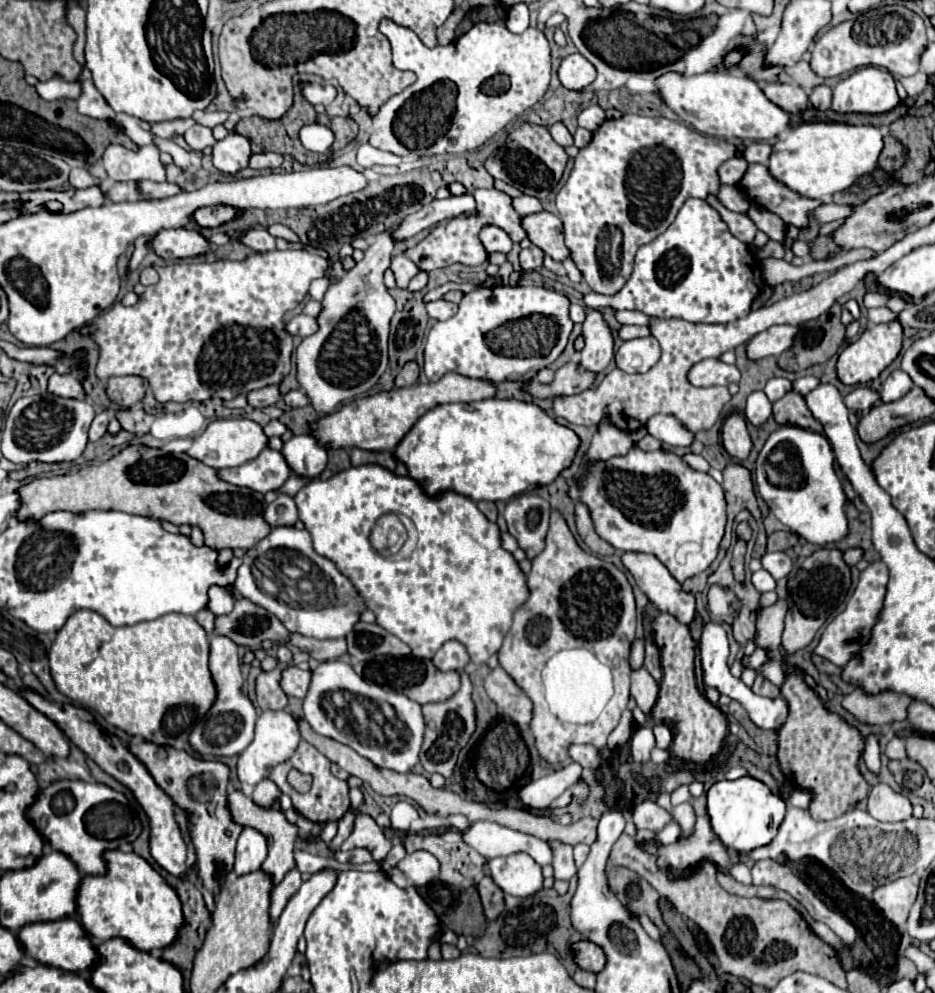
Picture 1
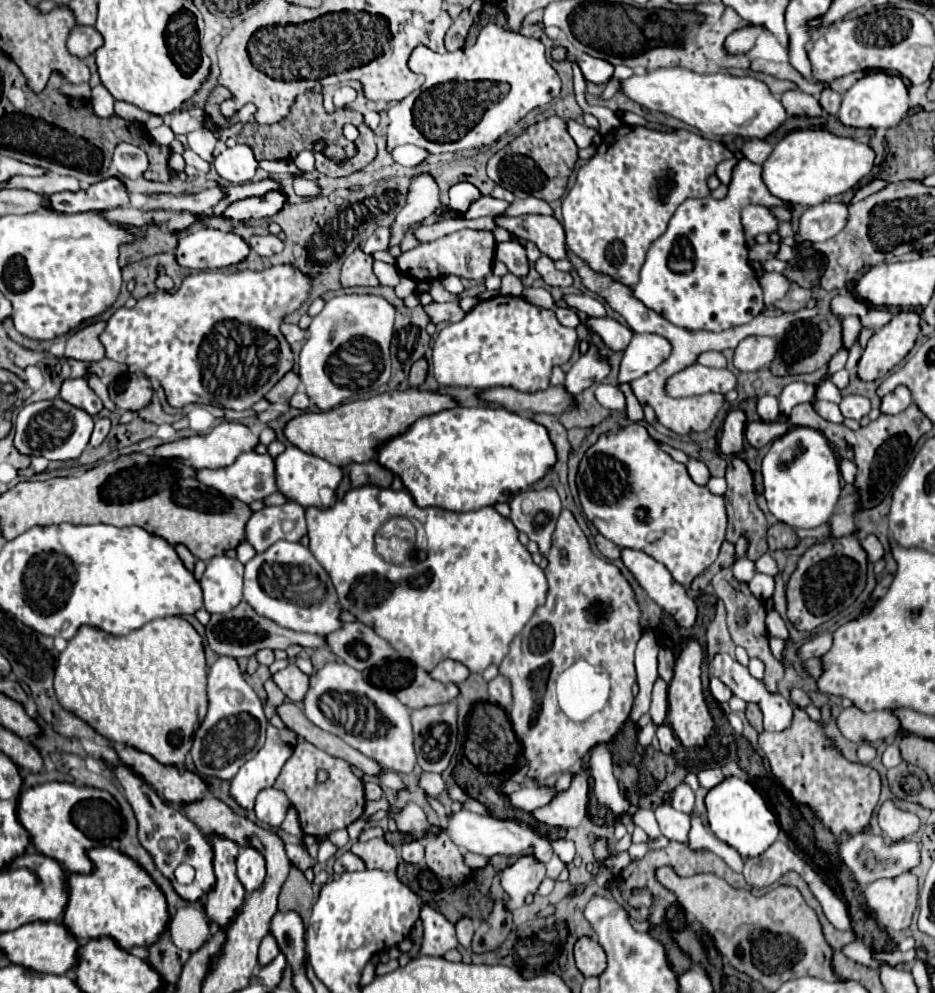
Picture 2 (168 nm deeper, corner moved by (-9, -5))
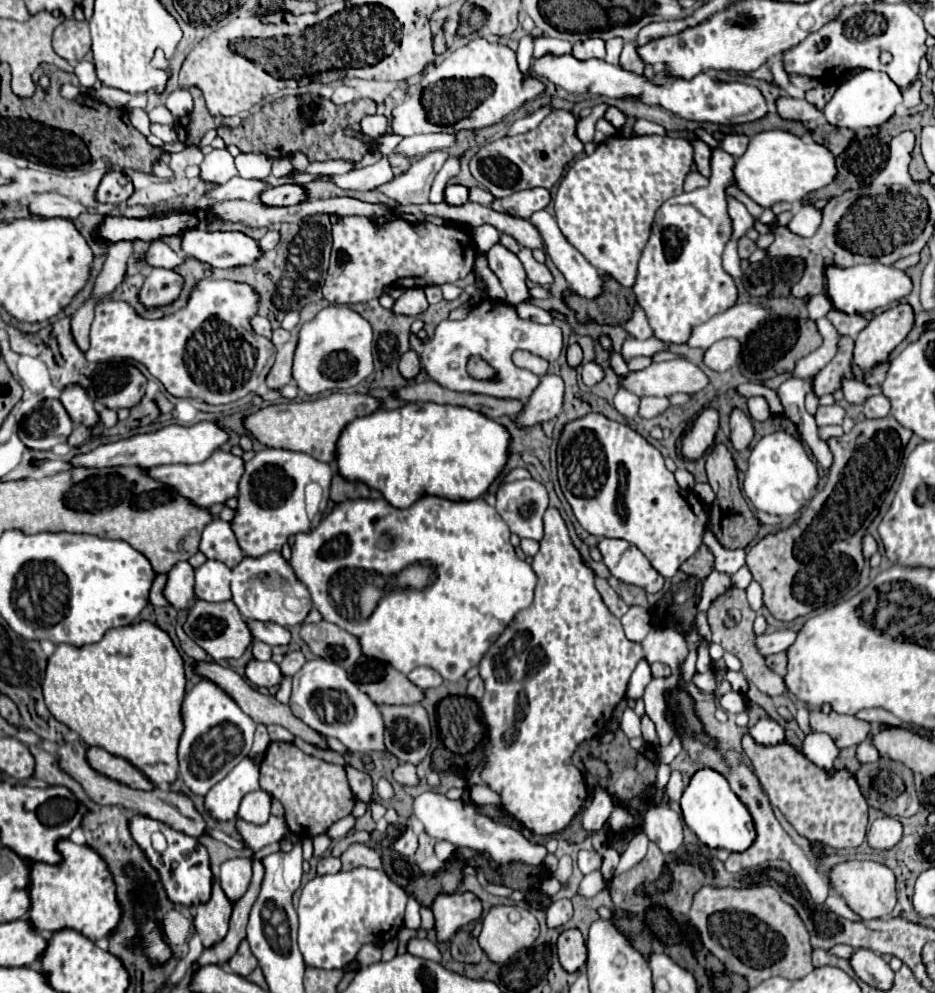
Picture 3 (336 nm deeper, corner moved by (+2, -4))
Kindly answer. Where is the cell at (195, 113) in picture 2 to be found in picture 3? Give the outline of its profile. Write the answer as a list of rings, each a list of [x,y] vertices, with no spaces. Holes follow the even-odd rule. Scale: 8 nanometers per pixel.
[[[176,89],[170,93],[166,107],[172,111],[174,117],[186,117],[192,111],[192,95],[188,93],[188,89]]]

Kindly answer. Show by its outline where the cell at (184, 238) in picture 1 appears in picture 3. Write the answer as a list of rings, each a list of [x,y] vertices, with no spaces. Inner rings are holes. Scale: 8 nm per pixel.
[[[190,229],[182,237],[182,251],[188,257],[222,269],[250,265],[262,257],[258,241],[238,231]]]

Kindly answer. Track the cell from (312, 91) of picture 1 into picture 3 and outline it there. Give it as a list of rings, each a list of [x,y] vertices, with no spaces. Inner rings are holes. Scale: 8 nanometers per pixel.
[[[338,85],[334,95],[332,95],[334,103],[348,103],[348,101],[354,101],[354,99],[356,99],[356,89],[348,87],[348,85]]]

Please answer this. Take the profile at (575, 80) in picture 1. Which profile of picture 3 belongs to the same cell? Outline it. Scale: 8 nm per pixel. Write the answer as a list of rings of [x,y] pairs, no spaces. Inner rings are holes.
[[[594,37],[594,39],[586,39],[586,41],[578,41],[578,43],[574,43],[572,53],[576,53],[576,57],[580,57],[580,59],[592,59],[592,57],[596,57],[596,59],[604,59],[604,55],[606,55],[604,45],[606,45],[604,39]]]

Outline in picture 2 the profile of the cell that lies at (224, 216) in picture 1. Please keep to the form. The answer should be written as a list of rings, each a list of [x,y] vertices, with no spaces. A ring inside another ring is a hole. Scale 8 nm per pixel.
[[[273,190],[261,198],[245,198],[245,200],[237,200],[233,204],[229,204],[227,210],[223,212],[223,216],[233,222],[245,222],[251,218],[255,218],[255,220],[269,218],[281,210],[283,202],[285,202],[283,194]]]

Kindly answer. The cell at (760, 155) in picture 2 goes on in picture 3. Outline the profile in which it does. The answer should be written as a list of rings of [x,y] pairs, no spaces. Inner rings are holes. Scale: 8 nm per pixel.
[[[726,135],[720,141],[720,149],[724,149],[726,153],[730,153],[732,157],[740,157],[744,153],[744,149],[748,147],[748,137],[746,135]]]

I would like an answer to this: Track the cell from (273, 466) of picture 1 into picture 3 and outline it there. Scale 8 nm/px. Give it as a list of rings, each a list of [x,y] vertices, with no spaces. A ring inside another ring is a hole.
[[[216,449],[206,461],[196,465],[160,465],[156,469],[146,471],[152,479],[170,485],[176,493],[186,497],[196,507],[212,507],[216,503],[224,503],[226,499],[236,495],[236,485],[240,481],[240,473],[244,473],[242,457]]]

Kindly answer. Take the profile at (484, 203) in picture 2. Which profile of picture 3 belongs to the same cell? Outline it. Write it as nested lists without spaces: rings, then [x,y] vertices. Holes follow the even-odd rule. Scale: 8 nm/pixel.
[[[534,187],[534,189],[524,189],[518,193],[512,193],[504,199],[496,199],[492,207],[500,213],[508,213],[512,217],[520,219],[530,219],[532,213],[544,209],[552,201],[552,195],[544,187]]]

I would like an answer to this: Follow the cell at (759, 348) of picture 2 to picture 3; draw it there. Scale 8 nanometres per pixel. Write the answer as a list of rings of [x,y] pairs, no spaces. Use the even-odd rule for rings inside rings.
[[[720,339],[704,351],[704,365],[712,371],[728,371],[740,355],[740,343],[736,339]]]

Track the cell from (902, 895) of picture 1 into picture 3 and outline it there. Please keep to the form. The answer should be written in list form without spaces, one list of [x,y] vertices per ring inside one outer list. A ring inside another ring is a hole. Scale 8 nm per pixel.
[[[844,861],[830,869],[830,887],[844,897],[846,905],[862,919],[888,917],[896,905],[896,877],[894,873],[876,861]]]

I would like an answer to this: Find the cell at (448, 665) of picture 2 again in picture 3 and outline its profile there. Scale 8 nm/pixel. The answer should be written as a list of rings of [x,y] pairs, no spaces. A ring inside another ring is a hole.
[[[416,667],[406,677],[420,689],[432,689],[442,683],[442,677],[434,669],[428,669],[428,667]]]

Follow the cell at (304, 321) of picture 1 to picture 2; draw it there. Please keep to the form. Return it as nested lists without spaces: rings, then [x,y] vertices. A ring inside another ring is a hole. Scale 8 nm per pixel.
[[[283,322],[281,332],[285,334],[285,338],[287,338],[287,342],[289,342],[289,344],[299,342],[299,340],[305,340],[305,336],[307,336],[307,330],[299,328],[297,324],[287,324],[287,322]]]

